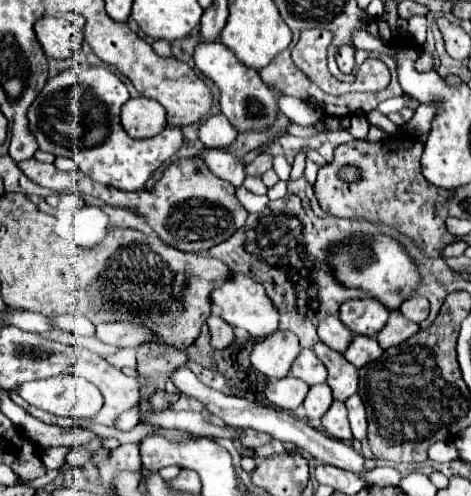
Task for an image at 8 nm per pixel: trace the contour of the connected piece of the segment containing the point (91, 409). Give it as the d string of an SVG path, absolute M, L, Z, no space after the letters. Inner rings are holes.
M58 375L58 377L28 381L28 383L22 383L16 389L16 393L31 406L54 413L54 415L68 415L72 419L92 419L102 407L102 395L98 387L74 375Z

